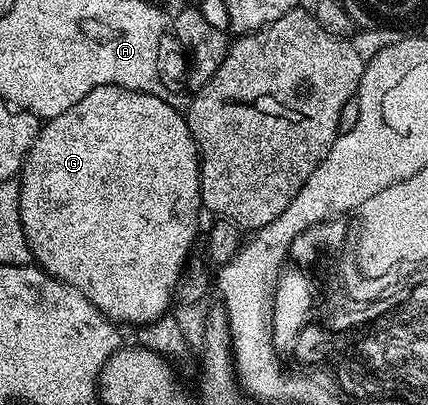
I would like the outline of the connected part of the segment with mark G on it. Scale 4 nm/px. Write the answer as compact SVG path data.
M118 85L95 87L75 107L67 107L63 115L48 118L38 128L37 138L31 143L25 164L19 174L21 194L19 195L19 215L23 223L25 238L33 253L33 261L45 272L59 279L64 285L70 285L79 291L95 308L114 323L122 326L140 327L170 312L169 305L174 304L173 292L179 279L179 271L184 269L185 260L194 252L193 240L197 237L197 216L203 213L201 204L201 163L197 155L197 144L189 130L186 114L171 107L163 99L150 93L140 93L134 89L124 89Z

